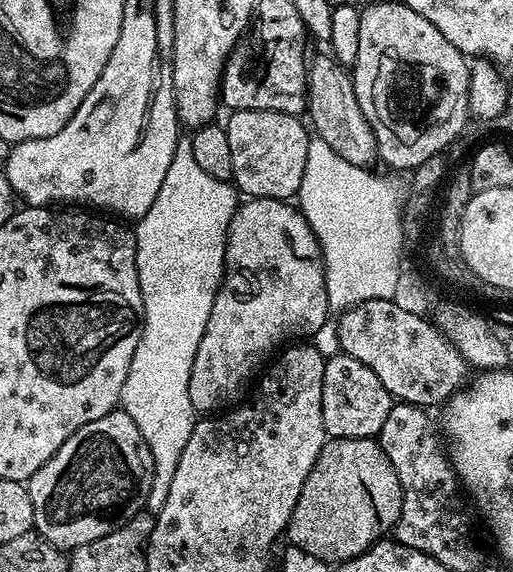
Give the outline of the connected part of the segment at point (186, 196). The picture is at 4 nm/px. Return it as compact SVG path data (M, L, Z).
M184 135L176 145L174 159L170 159L170 171L166 171L166 179L162 179L154 207L150 207L150 211L146 211L146 215L134 225L144 329L140 333L134 359L130 359L126 383L122 383L119 408L134 419L154 459L154 479L146 506L147 512L153 515L162 511L162 503L166 503L166 495L170 495L170 482L174 480L174 471L178 471L178 459L182 459L182 451L186 451L186 443L190 443L190 435L198 420L196 409L190 403L190 371L194 367L194 355L198 355L198 343L202 343L214 299L224 281L224 256L228 246L228 228L238 208L236 197L237 190L229 182L214 179L214 175L206 175L206 171L202 171L202 166L194 159L192 138Z

